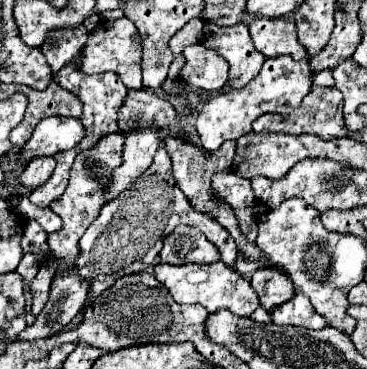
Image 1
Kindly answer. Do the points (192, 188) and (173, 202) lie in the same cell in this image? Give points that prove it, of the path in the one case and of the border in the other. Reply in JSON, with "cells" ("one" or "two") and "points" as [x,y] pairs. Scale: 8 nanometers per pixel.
{"cells":"two","points":[[170,156],[173,178],[176,180],[176,185],[179,185],[179,188],[183,191],[184,197],[188,198],[194,209],[216,220]]}

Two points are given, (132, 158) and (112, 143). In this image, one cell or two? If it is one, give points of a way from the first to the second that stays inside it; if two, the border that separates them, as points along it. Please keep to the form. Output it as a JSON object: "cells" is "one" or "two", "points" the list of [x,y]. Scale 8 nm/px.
{"cells":"two","points":[[106,201],[108,187],[112,182],[112,171],[123,164],[122,149],[124,135]]}

